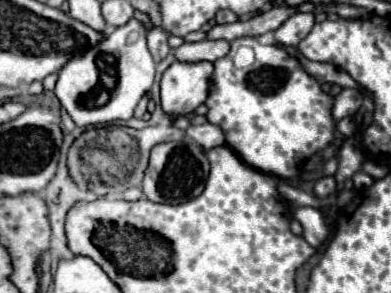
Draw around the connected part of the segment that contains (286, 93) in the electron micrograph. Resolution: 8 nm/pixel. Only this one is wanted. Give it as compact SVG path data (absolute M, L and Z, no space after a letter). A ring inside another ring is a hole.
M239 37L231 43L231 53L219 61L215 61L215 71L211 75L211 91L205 101L207 105L207 121L221 127L225 133L227 145L249 165L263 173L273 173L277 179L291 179L299 173L303 163L315 153L327 149L337 133L335 119L331 115L333 95L323 91L321 83L311 77L297 57L291 57L279 45L263 45L255 37ZM247 45L255 51L255 63L247 69L239 69L233 65L235 51Z

